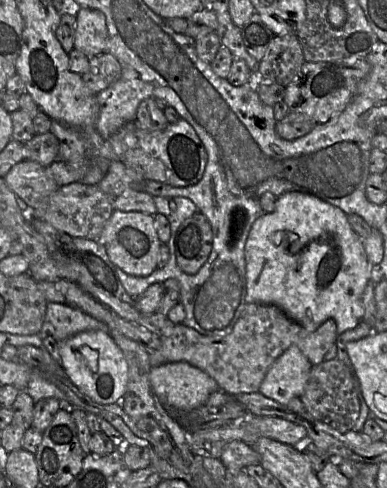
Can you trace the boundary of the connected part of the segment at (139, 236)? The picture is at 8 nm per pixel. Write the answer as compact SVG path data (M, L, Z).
M114 210L96 241L104 247L110 261L125 273L148 276L157 269L161 241L158 238L154 216L143 212Z

